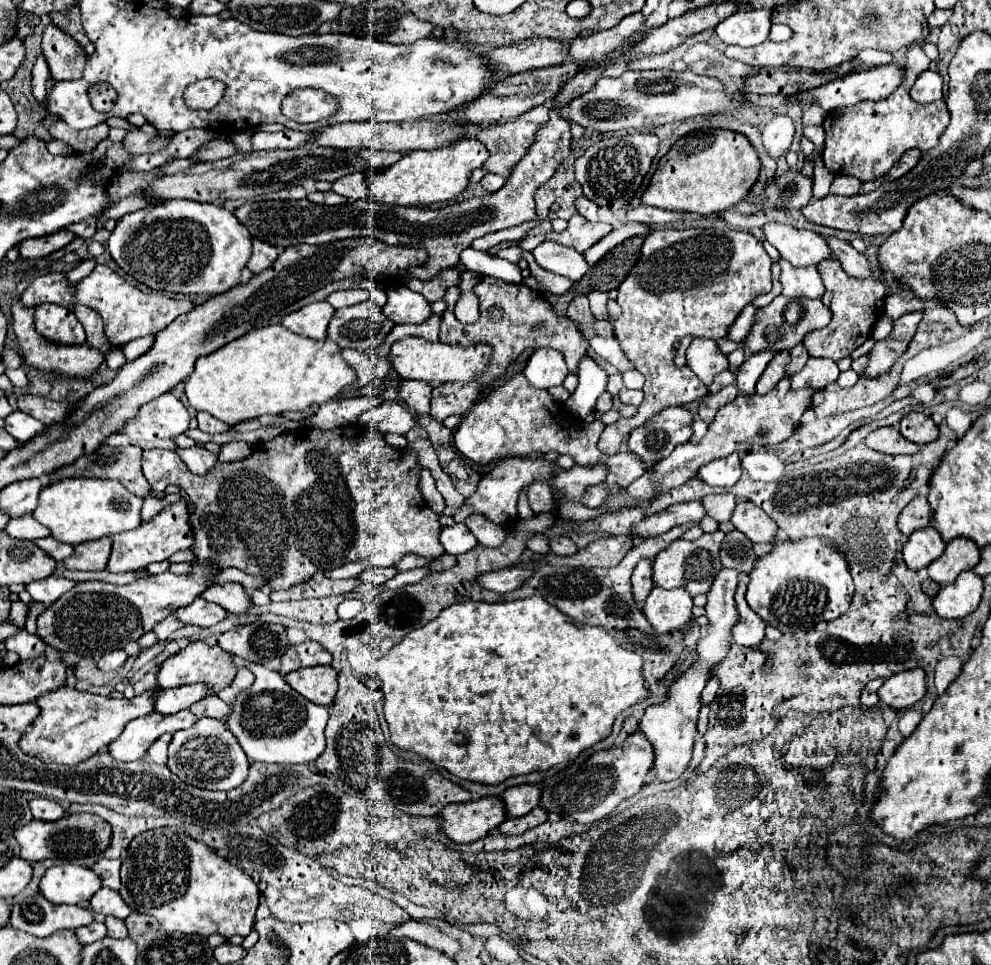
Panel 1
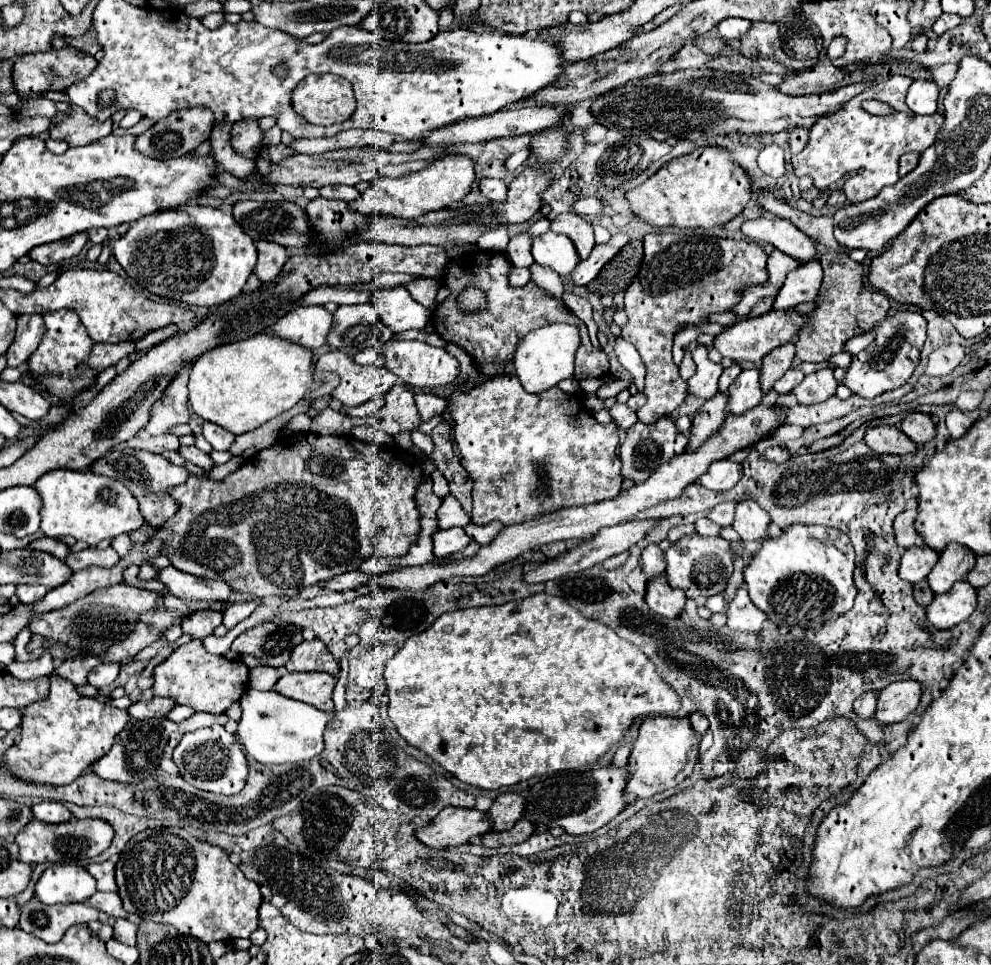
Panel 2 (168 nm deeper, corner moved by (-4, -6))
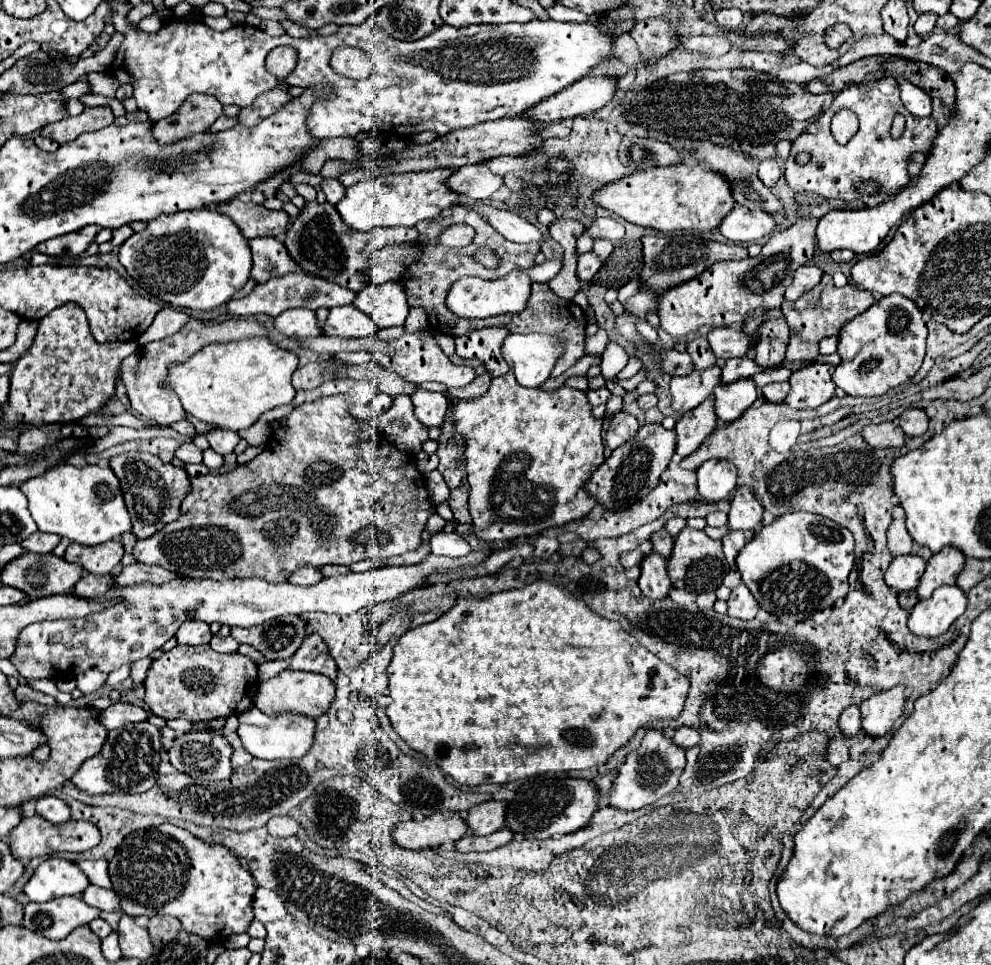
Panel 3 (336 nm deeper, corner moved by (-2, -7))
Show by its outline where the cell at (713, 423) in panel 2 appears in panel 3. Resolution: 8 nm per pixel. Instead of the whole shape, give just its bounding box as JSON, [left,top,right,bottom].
[676,397,716,457]

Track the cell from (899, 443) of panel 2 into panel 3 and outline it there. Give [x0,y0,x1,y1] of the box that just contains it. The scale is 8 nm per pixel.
[862,421,906,449]

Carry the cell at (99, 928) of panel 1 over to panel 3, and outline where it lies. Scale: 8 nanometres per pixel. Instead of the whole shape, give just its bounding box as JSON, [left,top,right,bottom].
[90,917,112,939]

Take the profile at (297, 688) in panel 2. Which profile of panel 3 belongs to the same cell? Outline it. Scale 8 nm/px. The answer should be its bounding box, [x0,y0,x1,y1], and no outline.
[254,669,334,719]

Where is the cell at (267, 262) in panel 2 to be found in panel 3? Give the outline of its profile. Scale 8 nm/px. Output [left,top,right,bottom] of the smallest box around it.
[248,237,302,283]

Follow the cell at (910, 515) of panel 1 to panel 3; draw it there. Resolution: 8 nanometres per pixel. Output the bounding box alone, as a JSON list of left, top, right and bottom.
[888,519,914,557]

